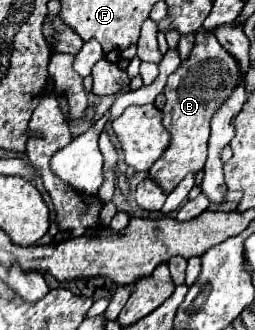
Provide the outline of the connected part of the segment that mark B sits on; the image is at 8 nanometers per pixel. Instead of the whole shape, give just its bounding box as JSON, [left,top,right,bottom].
[149,31,239,193]

